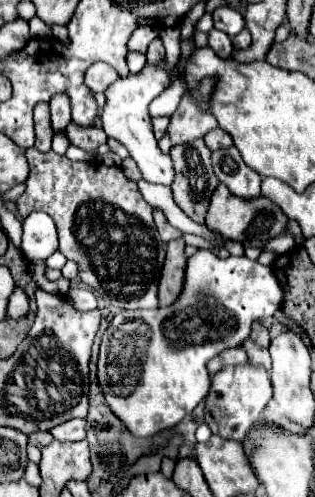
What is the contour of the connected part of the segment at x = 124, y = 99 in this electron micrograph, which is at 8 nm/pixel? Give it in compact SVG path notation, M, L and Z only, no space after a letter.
M180 25L163 29L159 35L165 47L165 61L155 66L144 66L137 74L129 74L126 78L116 80L104 92L108 103L102 109L102 127L108 137L118 139L130 153L130 157L138 163L138 169L142 173L142 179L148 183L160 183L160 185L172 185L174 181L174 167L170 155L164 155L154 139L152 123L148 115L148 105L154 97L158 97L168 85L172 77L172 69L176 67L180 59Z

